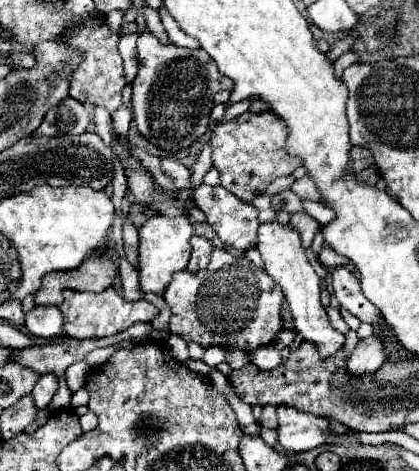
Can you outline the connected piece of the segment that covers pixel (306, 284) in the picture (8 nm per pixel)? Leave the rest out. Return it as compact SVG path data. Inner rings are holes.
M278 220L264 222L258 228L258 246L256 248L264 258L266 272L272 276L272 280L276 284L282 286L282 290L286 294L286 302L290 306L296 332L304 340L314 342L318 346L318 352L322 358L332 356L344 344L344 336L330 326L326 310L320 304L320 278L306 258L306 250L300 242L300 232L290 222L288 224L282 224Z

